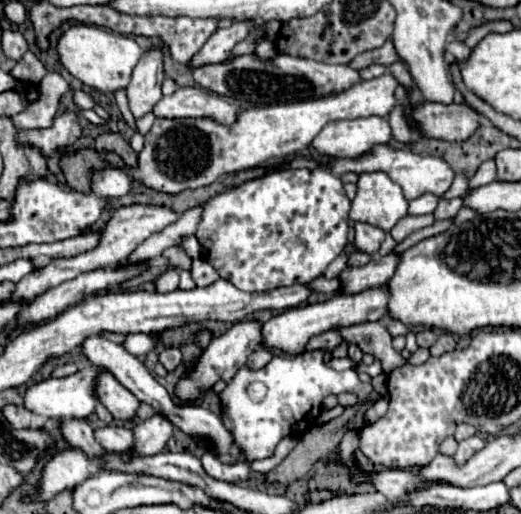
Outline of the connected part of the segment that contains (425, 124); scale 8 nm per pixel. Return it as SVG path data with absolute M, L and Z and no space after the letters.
M422 103L414 109L422 135L462 143L480 127L480 113L466 103Z

